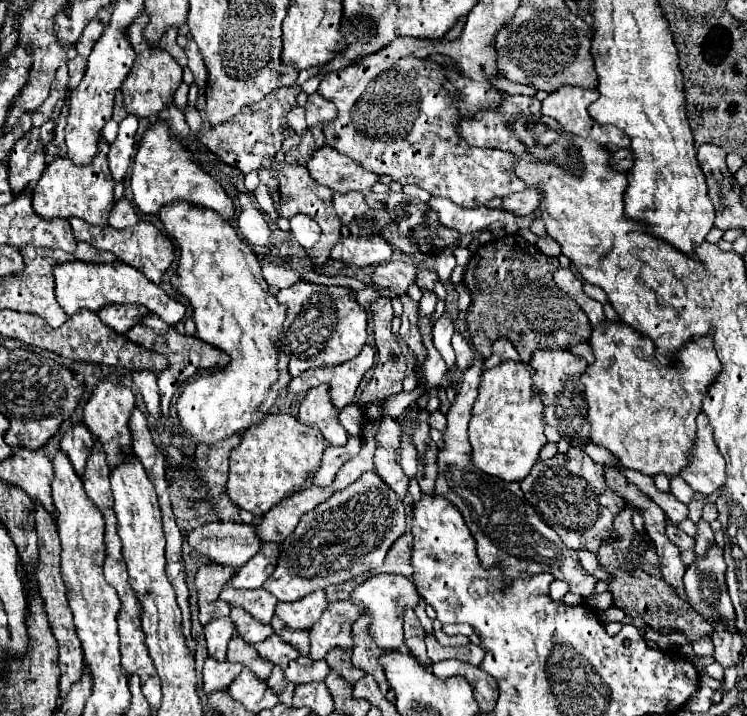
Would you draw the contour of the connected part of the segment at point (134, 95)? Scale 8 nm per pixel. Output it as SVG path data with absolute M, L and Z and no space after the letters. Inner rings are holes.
M145 13L139 15L135 19L135 23L131 25L131 29L127 31L129 41L137 53L137 59L133 63L133 69L129 71L127 79L121 85L123 91L123 105L127 109L127 113L139 117L139 119L149 119L159 115L163 109L167 109L169 105L173 105L173 93L177 91L177 87L183 83L183 69L177 65L177 61L167 53L167 51L149 51L149 43L145 43L143 39L143 27L147 25Z

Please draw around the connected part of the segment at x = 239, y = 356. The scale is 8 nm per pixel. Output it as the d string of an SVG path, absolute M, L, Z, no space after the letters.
M177 201L173 205L163 207L159 217L167 233L181 247L177 271L169 281L193 305L193 319L197 325L199 339L209 341L221 351L227 351L227 355L231 357L229 365L223 371L201 375L195 381L189 381L177 399L177 415L183 429L187 429L197 443L213 445L231 435L243 433L253 425L259 425L275 403L279 389L283 389L291 381L291 375L287 371L287 355L279 349L277 343L283 321L287 317L287 307L281 305L273 295L269 295L257 255L253 253L251 245L247 245L239 237L237 229L231 223L225 223L225 219L221 219L221 215L201 205Z

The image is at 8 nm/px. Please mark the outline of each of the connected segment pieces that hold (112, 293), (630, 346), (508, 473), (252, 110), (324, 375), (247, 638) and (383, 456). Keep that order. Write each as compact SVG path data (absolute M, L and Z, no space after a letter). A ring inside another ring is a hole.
M71 261L61 263L53 271L55 275L55 295L59 305L65 309L67 315L73 315L79 309L99 311L111 303L139 303L145 305L151 313L157 313L165 323L175 325L185 317L185 305L171 295L167 295L157 283L151 283L139 269L125 265L121 261L115 263L83 263Z
M605 321L605 325L593 327L591 339L589 339L595 363L587 367L583 375L585 395L587 395L587 421L591 425L591 441L599 447L609 449L621 469L635 469L643 475L655 477L655 475L667 475L669 479L679 475L691 461L691 451L695 447L697 439L697 415L703 411L703 397L705 391L701 387L709 387L715 383L717 375L721 373L721 361L717 359L717 353L713 349L713 339L693 339L685 351L677 359L681 363L677 367L663 367L655 357L655 345L645 335L637 333L625 323L613 323Z
M501 363L483 371L479 395L471 409L469 441L471 463L503 481L521 481L529 475L539 459L541 447L547 443L543 433L543 401L533 389L533 369L527 363Z
M295 85L271 91L259 103L243 107L241 113L237 113L231 121L215 125L207 133L203 133L203 137L201 137L203 145L207 149L211 149L215 155L219 155L221 161L239 167L243 173L249 173L249 171L257 169L261 165L261 159L279 153L281 143L283 143L281 129L287 127L285 113L295 105L295 97L297 97L299 91L301 89L295 87Z
M365 345L361 349L361 353L351 359L349 363L341 363L337 367L321 367L321 369L309 369L305 373L301 373L299 377L295 377L287 391L291 393L301 393L301 391L309 391L315 385L329 385L329 399L333 403L333 407L345 407L347 403L353 401L355 391L363 379L363 375L373 367L375 363L375 351L373 347Z
M233 607L231 609L231 621L235 623L235 631L237 635L241 635L241 639L249 645L257 645L261 641L265 641L269 635L273 635L271 625L263 625L257 623L247 611L243 611L241 607Z
M383 417L377 429L377 449L375 449L375 473L385 479L385 483L405 499L409 481L401 469L401 427L395 419Z

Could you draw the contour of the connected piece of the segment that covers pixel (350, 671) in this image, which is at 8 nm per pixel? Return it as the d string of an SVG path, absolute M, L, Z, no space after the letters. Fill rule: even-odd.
M331 649L331 651L327 653L325 661L329 663L331 671L335 671L337 675L341 675L349 685L355 685L355 683L363 677L363 671L351 667L351 663L349 663L349 651Z

